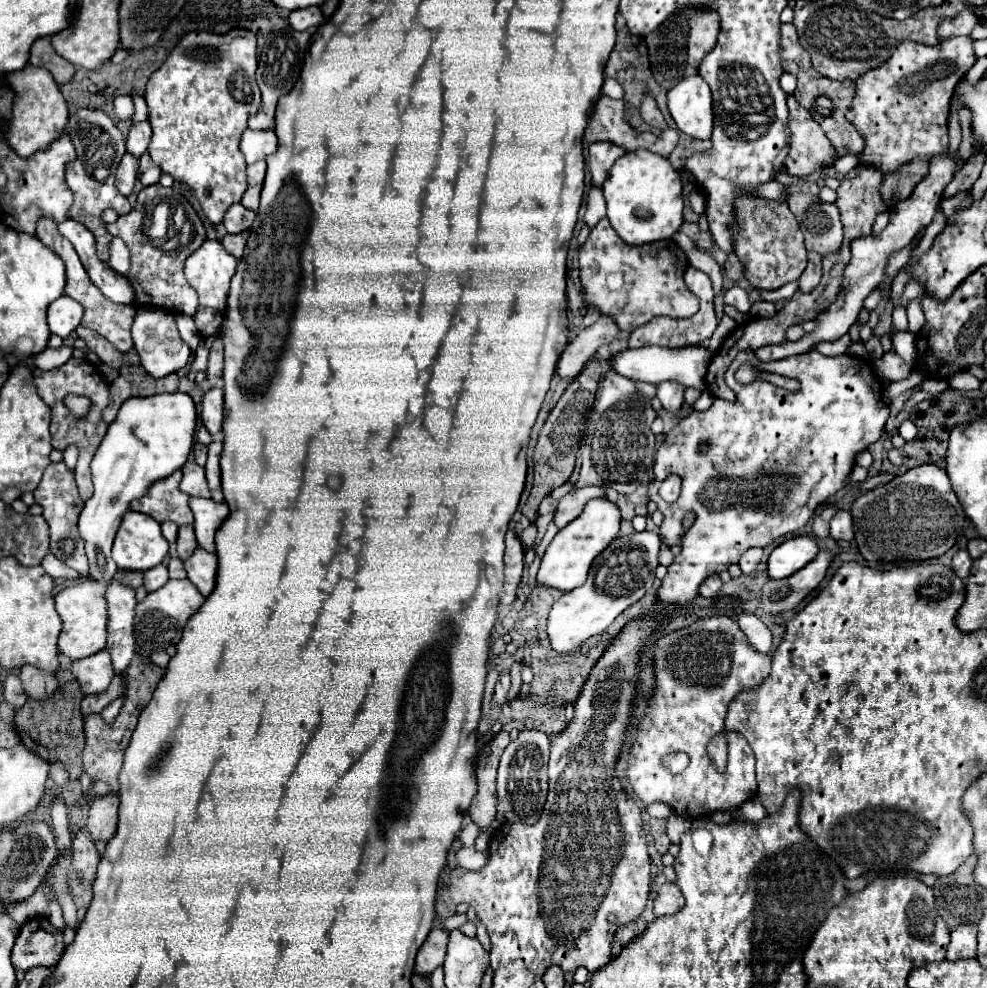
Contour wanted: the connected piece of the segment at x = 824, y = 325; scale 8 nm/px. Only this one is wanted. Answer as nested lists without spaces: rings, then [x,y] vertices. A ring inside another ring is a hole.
[[[943,153],[943,155],[933,155],[931,157],[931,165],[929,165],[929,173],[919,181],[919,185],[915,187],[915,191],[911,193],[909,199],[897,203],[893,209],[891,209],[891,217],[889,217],[889,225],[881,231],[879,237],[863,237],[863,239],[855,239],[855,243],[851,243],[851,261],[849,265],[845,267],[845,281],[843,281],[843,291],[837,295],[835,303],[825,309],[817,321],[819,321],[819,327],[813,331],[813,333],[805,333],[799,341],[791,343],[783,343],[783,345],[767,345],[767,347],[761,347],[755,351],[755,355],[759,357],[759,361],[763,363],[769,363],[769,361],[781,361],[781,359],[787,359],[791,355],[799,355],[799,353],[807,353],[813,349],[815,343],[819,341],[835,341],[839,339],[841,335],[847,333],[847,329],[857,321],[859,317],[859,311],[863,307],[863,301],[865,297],[883,281],[885,277],[885,269],[887,269],[887,263],[889,263],[889,257],[901,249],[905,249],[915,233],[929,225],[933,221],[933,217],[937,215],[939,211],[939,201],[941,201],[941,193],[943,189],[947,187],[947,183],[953,179],[953,175],[963,169],[965,161],[959,159],[957,153]]]

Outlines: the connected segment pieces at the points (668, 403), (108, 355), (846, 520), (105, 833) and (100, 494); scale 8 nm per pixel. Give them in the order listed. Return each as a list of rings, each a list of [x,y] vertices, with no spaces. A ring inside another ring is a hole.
[[[667,381],[667,383],[659,383],[657,385],[657,395],[655,397],[661,401],[661,405],[669,413],[675,413],[683,405],[683,393],[685,393],[685,387],[681,383]]]
[[[77,327],[77,335],[87,343],[87,347],[109,367],[119,369],[121,365],[139,365],[139,355],[135,349],[121,353],[119,349],[115,349],[107,339],[103,339],[99,333],[87,329],[87,327]]]
[[[837,511],[835,517],[831,519],[831,537],[835,541],[845,539],[851,541],[853,539],[853,519],[849,511]]]
[[[105,795],[95,797],[95,801],[89,807],[89,819],[87,829],[95,841],[109,841],[115,835],[117,829],[117,807],[119,797],[117,795]]]
[[[179,391],[155,397],[131,397],[119,409],[117,419],[109,425],[109,431],[93,457],[91,471],[95,493],[85,501],[79,517],[79,533],[85,541],[91,567],[89,573],[93,579],[109,583],[117,569],[111,559],[111,545],[131,501],[147,495],[153,483],[167,479],[185,465],[193,447],[195,419],[193,399]]]

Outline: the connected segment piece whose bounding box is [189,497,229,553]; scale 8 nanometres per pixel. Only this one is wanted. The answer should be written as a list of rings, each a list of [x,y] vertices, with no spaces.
[[[191,497],[189,507],[195,517],[195,537],[199,547],[213,553],[215,531],[219,529],[219,523],[229,515],[229,507],[225,503],[217,503],[213,499],[203,499],[203,497]]]

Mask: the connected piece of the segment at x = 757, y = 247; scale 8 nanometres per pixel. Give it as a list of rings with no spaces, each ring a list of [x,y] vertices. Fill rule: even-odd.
[[[739,197],[735,199],[737,221],[733,225],[735,253],[745,263],[745,275],[751,287],[777,289],[789,281],[797,281],[807,263],[807,251],[803,247],[803,235],[785,227],[799,227],[791,215],[787,203]]]

